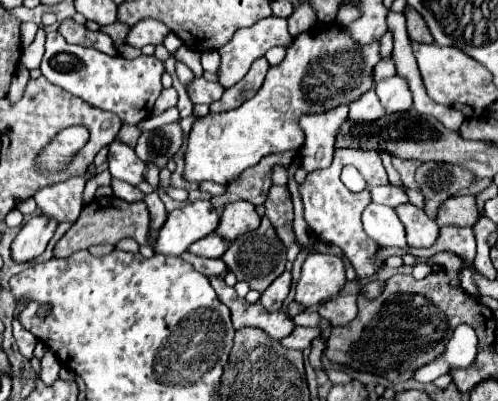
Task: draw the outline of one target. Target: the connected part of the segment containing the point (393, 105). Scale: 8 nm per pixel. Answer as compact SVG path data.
M399 75L381 79L375 85L377 97L381 99L383 107L387 109L387 113L395 113L395 111L407 111L411 107L411 95L409 95L409 85L405 83L405 79L401 79Z

